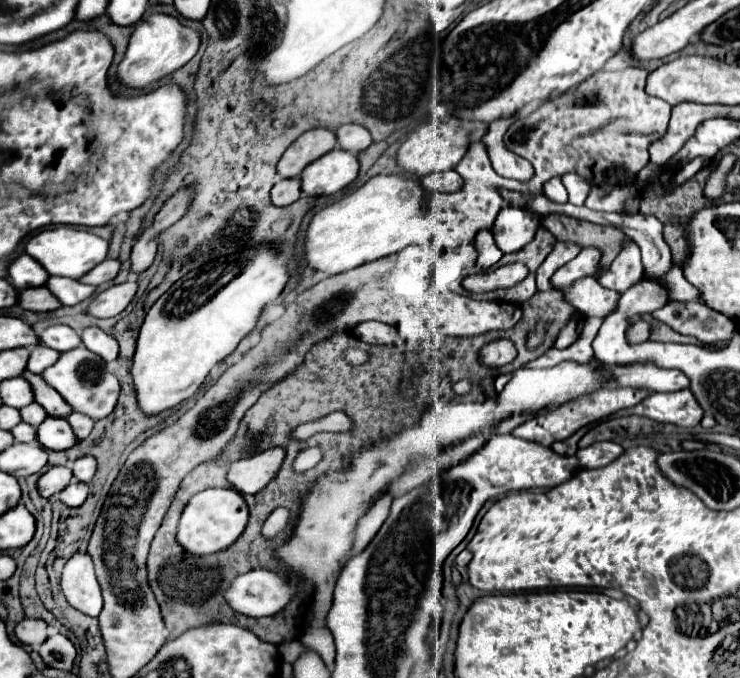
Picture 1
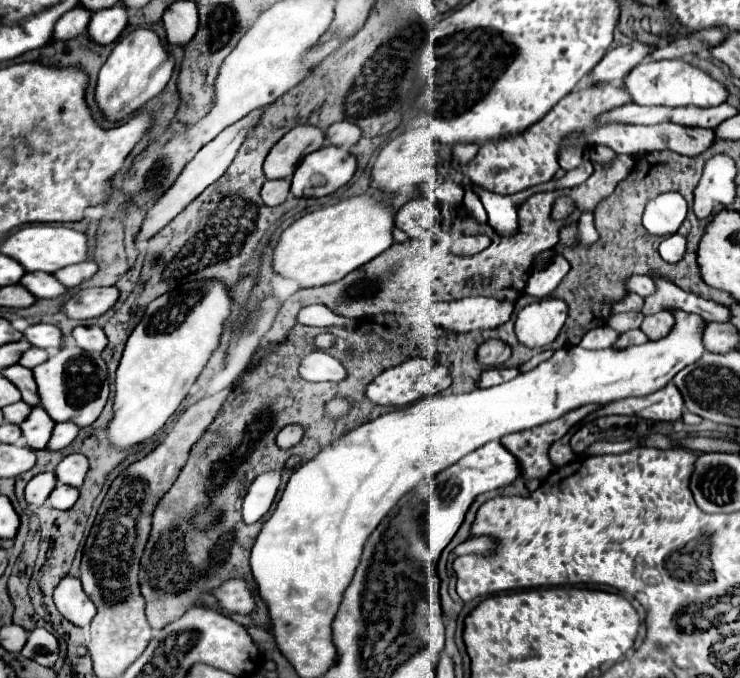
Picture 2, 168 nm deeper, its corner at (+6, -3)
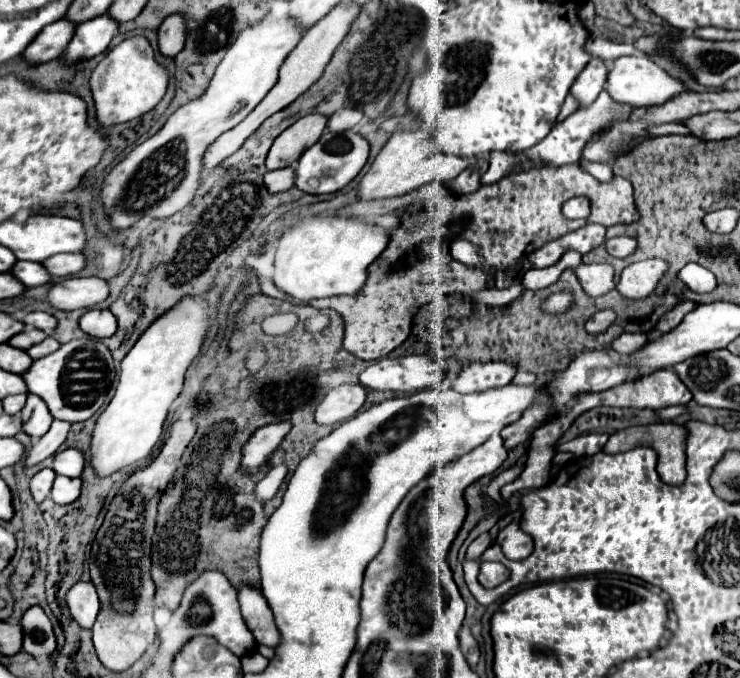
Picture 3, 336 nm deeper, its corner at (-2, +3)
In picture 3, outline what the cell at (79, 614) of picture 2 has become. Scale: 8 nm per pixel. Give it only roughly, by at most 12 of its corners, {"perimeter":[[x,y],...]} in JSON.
{"perimeter":[[76,582],[66,602],[72,618],[92,628],[98,596],[92,582]]}

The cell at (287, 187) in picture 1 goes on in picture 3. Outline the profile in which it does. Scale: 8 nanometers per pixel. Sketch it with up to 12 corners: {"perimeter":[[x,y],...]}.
{"perimeter":[[292,168],[266,172],[264,184],[272,194],[294,186]]}

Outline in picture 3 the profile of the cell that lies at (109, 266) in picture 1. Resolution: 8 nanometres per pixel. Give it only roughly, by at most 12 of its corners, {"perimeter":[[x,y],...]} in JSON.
{"perimeter":[[56,254],[42,262],[52,276],[66,278],[86,266],[86,256]]}

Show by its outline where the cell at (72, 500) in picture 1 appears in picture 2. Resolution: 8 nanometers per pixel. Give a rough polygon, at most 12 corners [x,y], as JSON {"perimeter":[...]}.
{"perimeter":[[58,484],[48,504],[68,510],[78,500],[78,488]]}

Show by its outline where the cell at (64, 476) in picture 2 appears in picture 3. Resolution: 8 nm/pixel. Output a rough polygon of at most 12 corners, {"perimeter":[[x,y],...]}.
{"perimeter":[[76,448],[54,456],[60,476],[80,478],[84,454]]}

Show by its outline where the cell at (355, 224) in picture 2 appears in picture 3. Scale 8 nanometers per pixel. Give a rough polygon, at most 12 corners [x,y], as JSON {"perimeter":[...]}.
{"perimeter":[[338,212],[278,238],[272,280],[300,302],[356,294],[390,232]]}

